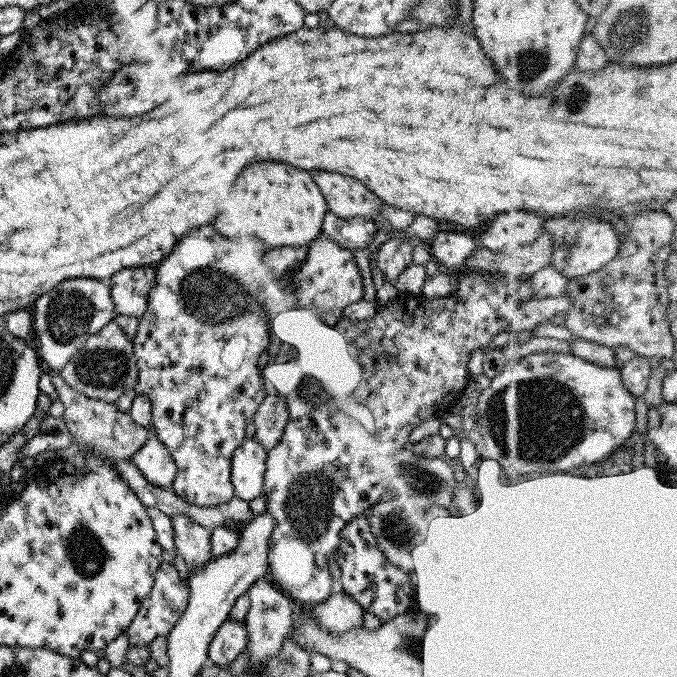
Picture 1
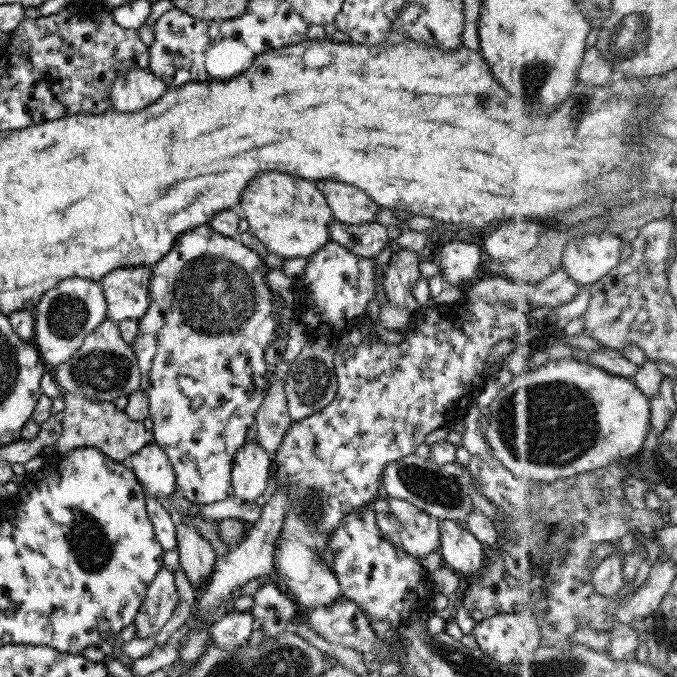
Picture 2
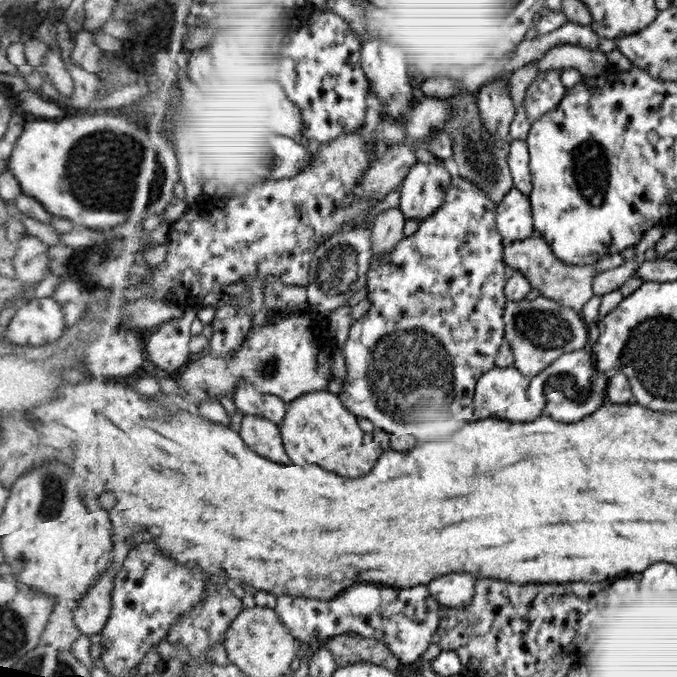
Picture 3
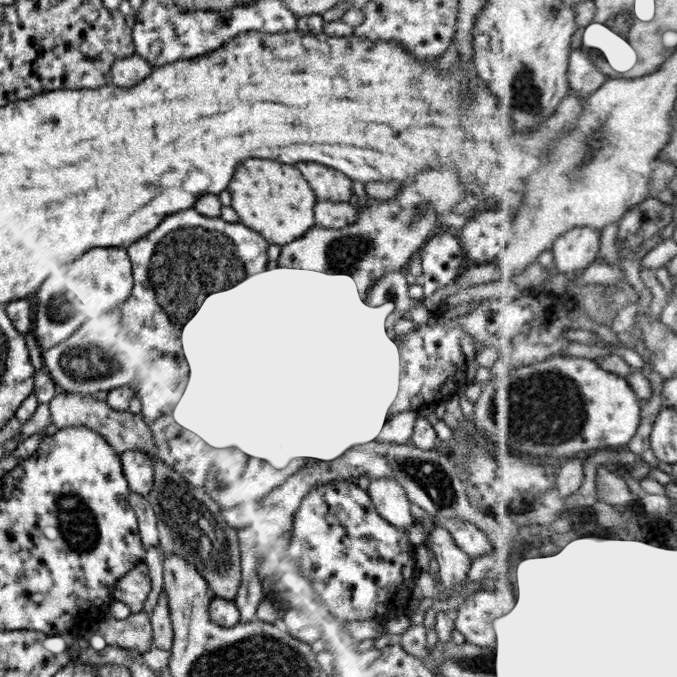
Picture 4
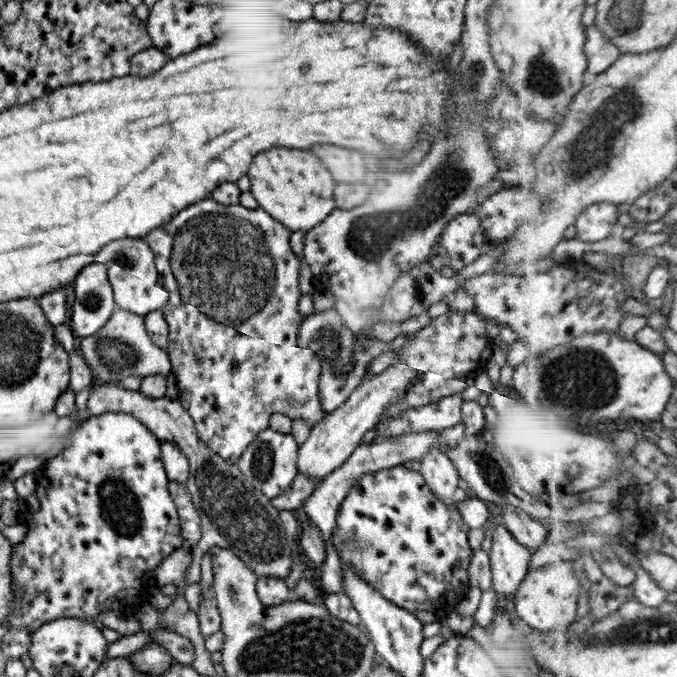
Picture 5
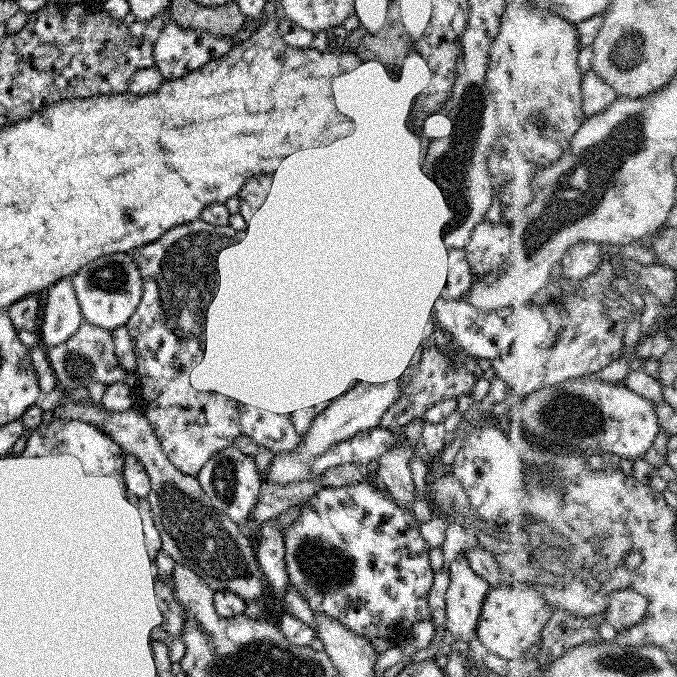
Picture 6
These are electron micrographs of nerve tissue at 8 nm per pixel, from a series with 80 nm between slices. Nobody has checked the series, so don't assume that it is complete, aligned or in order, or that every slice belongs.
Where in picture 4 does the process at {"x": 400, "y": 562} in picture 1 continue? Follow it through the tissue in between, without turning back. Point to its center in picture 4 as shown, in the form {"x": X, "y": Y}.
{"x": 390, "y": 501}

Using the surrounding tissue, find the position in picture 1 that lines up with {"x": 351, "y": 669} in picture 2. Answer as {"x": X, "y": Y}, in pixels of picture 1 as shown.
{"x": 346, "y": 673}

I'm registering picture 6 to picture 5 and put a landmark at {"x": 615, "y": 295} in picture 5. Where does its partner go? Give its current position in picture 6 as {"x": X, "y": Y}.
{"x": 602, "y": 333}

